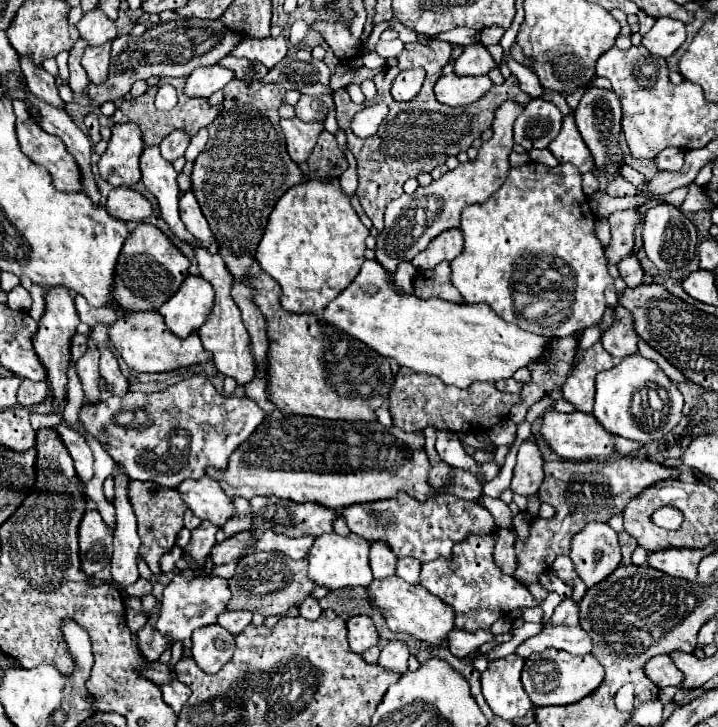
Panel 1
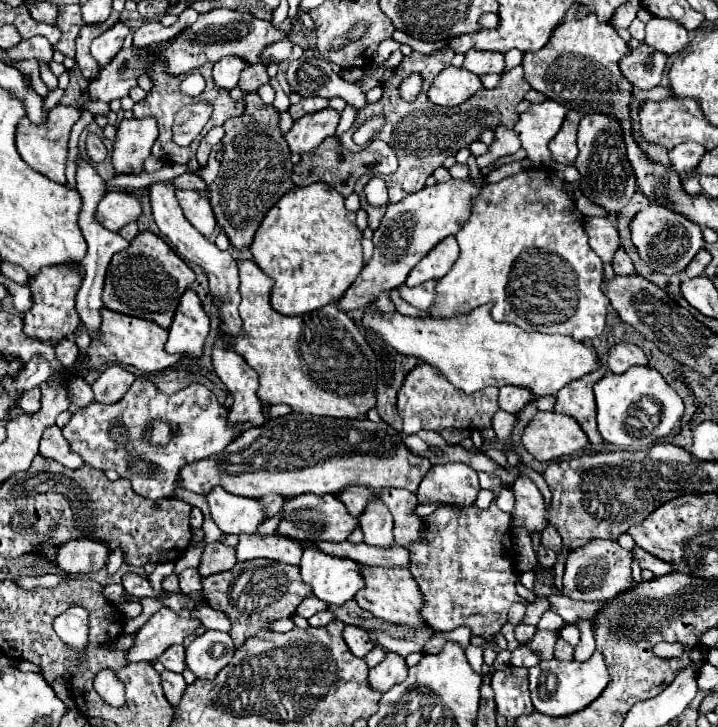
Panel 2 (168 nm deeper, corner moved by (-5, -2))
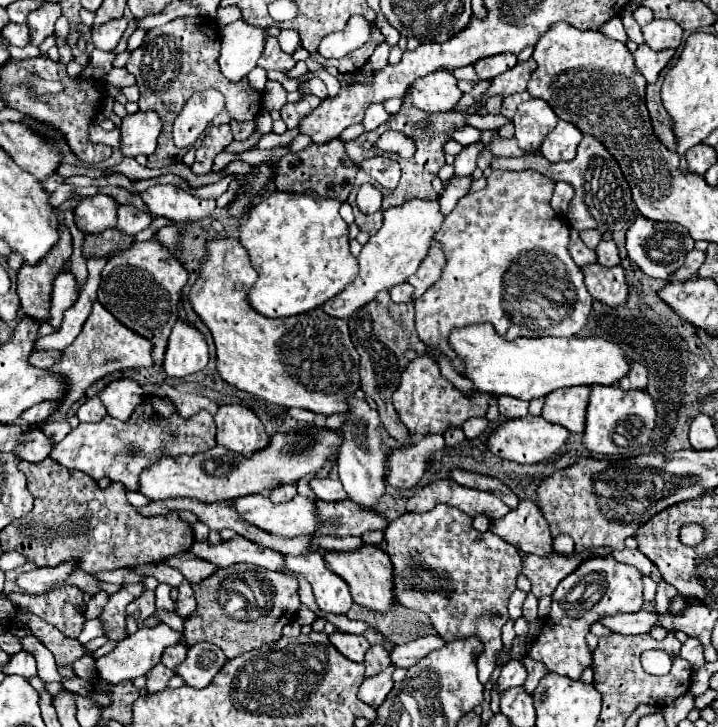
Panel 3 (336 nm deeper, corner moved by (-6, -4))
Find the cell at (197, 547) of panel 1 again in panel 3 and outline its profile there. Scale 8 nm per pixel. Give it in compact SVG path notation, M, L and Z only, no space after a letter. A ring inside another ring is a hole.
M185 579L177 589L179 589L179 597L177 597L177 615L185 619L185 617L189 617L189 613L195 611L193 587L191 587L191 583Z

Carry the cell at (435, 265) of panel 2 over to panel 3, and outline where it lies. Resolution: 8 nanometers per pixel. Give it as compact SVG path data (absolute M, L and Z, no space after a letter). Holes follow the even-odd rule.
M433 243L433 251L429 251L429 255L425 257L425 261L421 261L421 267L417 269L415 275L411 275L407 279L407 283L411 283L415 287L413 297L421 297L433 283L437 283L443 275L447 257L443 253L443 249L439 247L439 243Z

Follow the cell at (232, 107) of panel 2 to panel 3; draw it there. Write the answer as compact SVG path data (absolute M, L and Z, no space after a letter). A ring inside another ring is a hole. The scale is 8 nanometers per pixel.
M179 17L163 27L149 29L141 47L137 47L131 53L131 59L127 61L127 71L135 73L137 87L141 91L139 97L139 109L141 111L155 111L163 119L163 139L159 139L157 151L147 157L147 167L171 167L181 163L185 151L177 149L171 139L171 127L173 119L183 109L185 101L195 93L203 89L217 89L225 95L225 113L229 119L247 121L255 119L261 111L261 93L251 89L247 79L241 83L229 83L221 71L219 71L219 31L215 25L215 19L209 17Z

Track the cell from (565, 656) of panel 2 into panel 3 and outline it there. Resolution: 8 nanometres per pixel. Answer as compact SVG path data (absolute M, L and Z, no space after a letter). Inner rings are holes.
M593 555L585 559L577 571L573 571L557 591L553 593L553 605L547 623L537 639L533 639L529 657L543 661L549 671L567 675L571 679L581 677L583 669L591 665L591 653L585 643L585 635L593 621L601 615L615 615L615 613L637 613L643 605L643 583L641 573L625 563L619 563L611 555Z

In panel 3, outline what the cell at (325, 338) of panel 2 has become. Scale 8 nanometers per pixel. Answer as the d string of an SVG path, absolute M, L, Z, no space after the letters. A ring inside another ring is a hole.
M219 239L207 243L207 259L201 265L201 277L189 291L189 299L195 313L205 321L205 325L213 333L213 341L217 347L219 375L227 383L275 405L301 407L327 417L349 411L347 397L355 395L355 391L361 387L361 377L359 377L359 353L351 343L347 321L325 315L323 309L313 309L297 317L269 319L257 313L247 299L247 293L255 285L257 277L259 273L251 267L249 255L239 241Z

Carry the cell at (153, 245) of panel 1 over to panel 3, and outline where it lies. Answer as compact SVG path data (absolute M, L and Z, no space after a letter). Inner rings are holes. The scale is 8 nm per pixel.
M149 239L149 241L141 241L141 243L135 241L129 249L123 249L117 255L113 255L111 259L107 259L107 265L101 273L101 285L99 285L99 291L97 291L97 299L125 327L133 329L135 333L139 333L139 335L143 335L143 337L147 337L155 343L155 347L153 347L153 355L157 357L155 365L161 365L169 333L171 333L171 329L177 321L177 309L181 305L181 289L185 287L187 281L189 281L187 269L157 239Z

